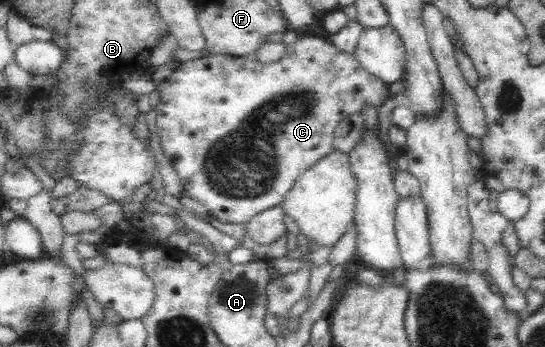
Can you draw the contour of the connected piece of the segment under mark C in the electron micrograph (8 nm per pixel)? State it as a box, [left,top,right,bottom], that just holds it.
[155,34,389,224]

